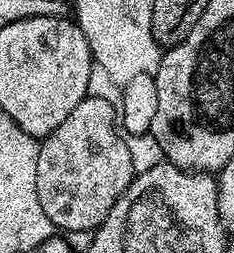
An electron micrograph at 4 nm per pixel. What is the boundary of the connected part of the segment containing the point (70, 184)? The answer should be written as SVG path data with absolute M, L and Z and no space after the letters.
M86 95L83 101L79 101L79 105L75 105L75 109L71 109L71 113L67 113L67 118L59 124L59 129L40 140L41 148L35 173L37 196L39 205L43 205L43 213L51 217L58 232L96 231L107 213L111 213L115 201L119 201L119 197L123 197L123 193L132 185L135 178L133 151L125 142L126 136L119 130L118 111L111 109L107 101L90 95Z

